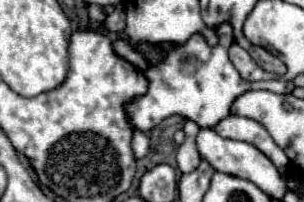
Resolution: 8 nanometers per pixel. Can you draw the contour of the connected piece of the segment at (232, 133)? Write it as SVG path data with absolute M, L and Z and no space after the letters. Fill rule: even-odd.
M228 115L226 119L222 119L216 125L214 131L220 137L226 137L226 139L252 143L256 149L260 149L276 165L276 169L282 175L286 175L286 171L288 171L288 157L286 157L286 153L274 143L274 139L268 135L268 131L258 121L246 119L246 117L238 117L238 115Z

